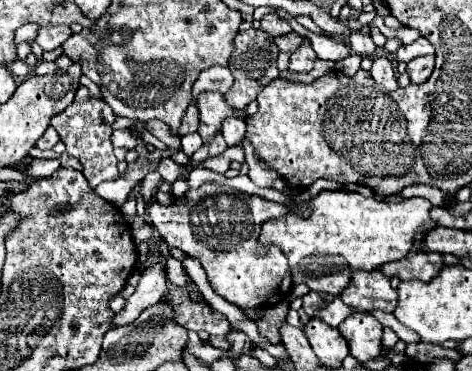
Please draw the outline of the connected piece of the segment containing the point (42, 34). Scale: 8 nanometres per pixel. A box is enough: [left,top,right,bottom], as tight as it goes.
[35,26,71,52]

